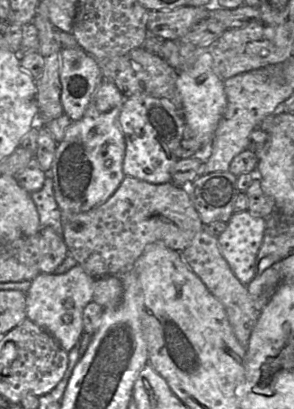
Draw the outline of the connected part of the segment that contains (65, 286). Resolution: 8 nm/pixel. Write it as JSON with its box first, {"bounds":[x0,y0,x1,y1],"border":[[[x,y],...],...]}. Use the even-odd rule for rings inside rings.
{"bounds":[26,265,95,352],"border":[[[80,265],[72,267],[62,274],[40,273],[33,280],[30,289],[26,293],[27,319],[50,333],[67,352],[71,351],[80,342],[83,334],[83,310],[93,300],[95,278],[88,275]]]}

